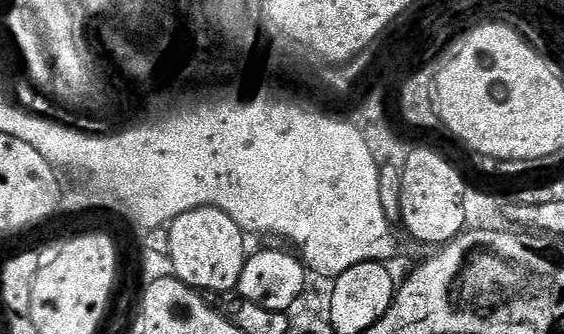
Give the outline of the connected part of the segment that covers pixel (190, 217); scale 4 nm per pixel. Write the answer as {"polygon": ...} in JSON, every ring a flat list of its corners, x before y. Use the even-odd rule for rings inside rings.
{"polygon":[[197,207,178,215,167,227,169,249,167,255,171,259,174,278,185,285,195,288,200,293,219,291,231,293,238,288,241,281,241,269,245,269,245,261,249,248,245,240,245,232,225,213,216,207]]}

